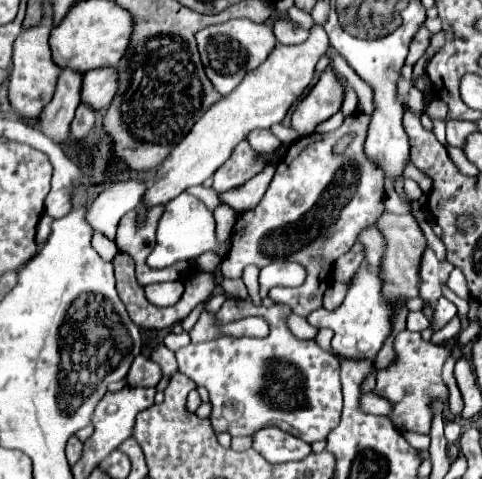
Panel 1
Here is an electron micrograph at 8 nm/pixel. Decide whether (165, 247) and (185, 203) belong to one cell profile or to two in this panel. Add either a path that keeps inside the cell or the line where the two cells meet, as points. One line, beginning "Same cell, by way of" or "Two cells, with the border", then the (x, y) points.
Same cell, by way of (183, 225)

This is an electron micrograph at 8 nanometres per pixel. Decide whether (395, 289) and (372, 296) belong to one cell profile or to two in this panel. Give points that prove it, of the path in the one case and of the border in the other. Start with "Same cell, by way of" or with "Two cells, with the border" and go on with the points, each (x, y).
Two cells, with the border (379, 271), (381, 277), (385, 279), (385, 285), (383, 285), (385, 299), (393, 303), (393, 305), (395, 305), (395, 314), (393, 317), (393, 333)

